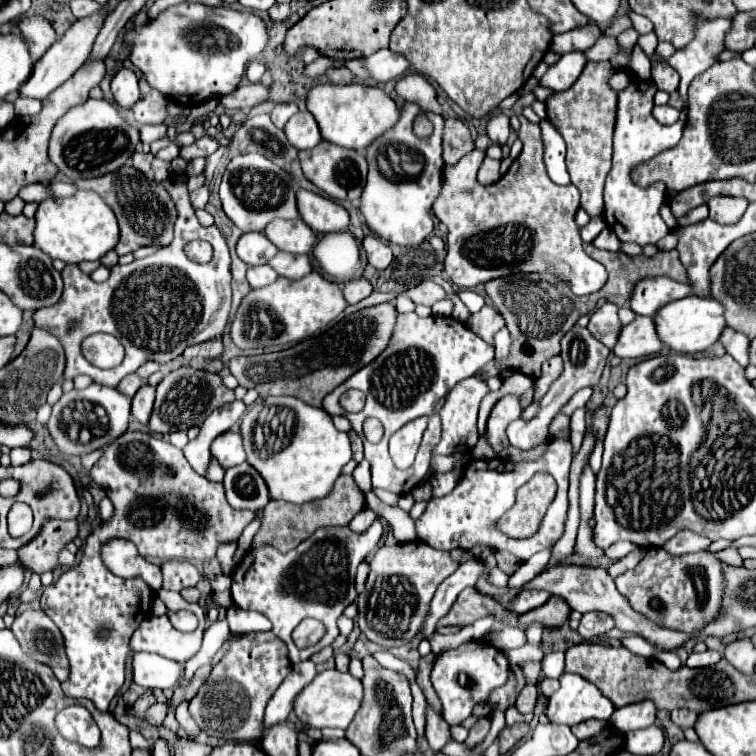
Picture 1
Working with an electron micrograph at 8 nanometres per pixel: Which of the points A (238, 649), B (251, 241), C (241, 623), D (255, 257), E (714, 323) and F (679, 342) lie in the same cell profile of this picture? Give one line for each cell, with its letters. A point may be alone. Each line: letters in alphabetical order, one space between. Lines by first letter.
A
B D
C
E F

